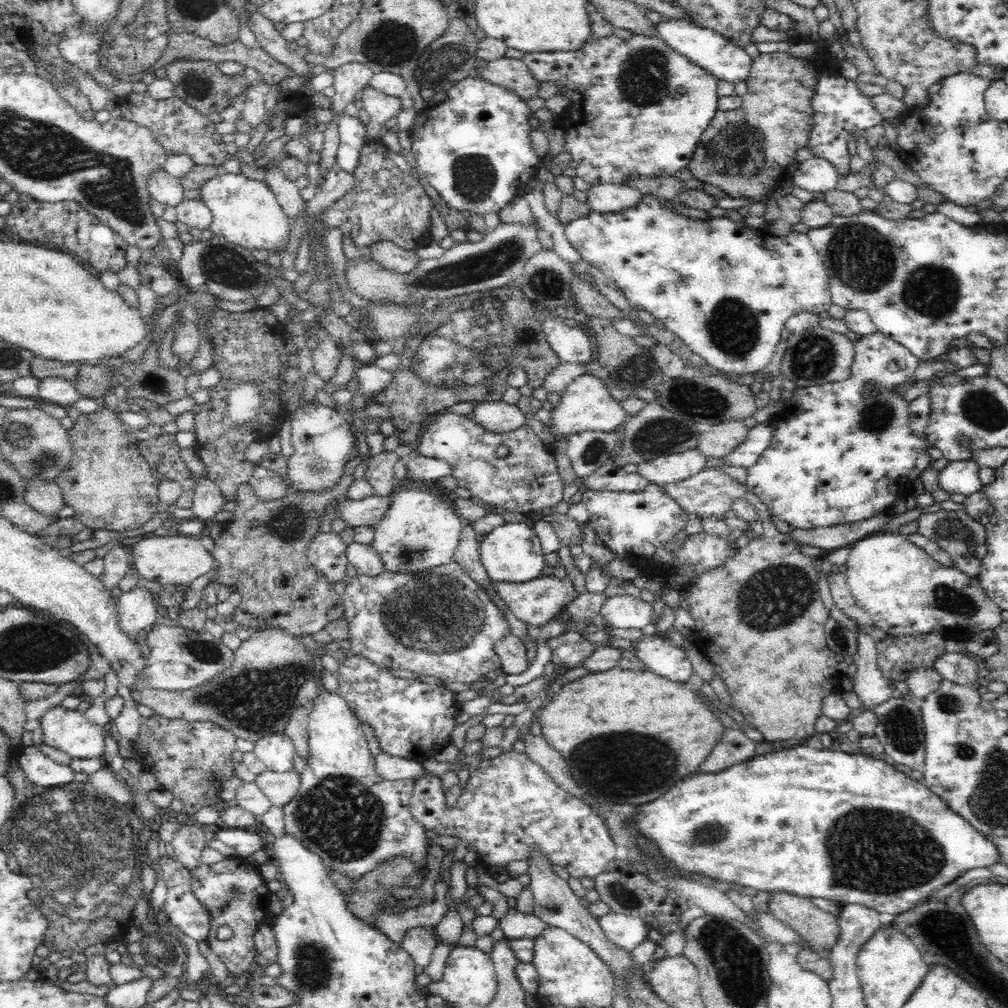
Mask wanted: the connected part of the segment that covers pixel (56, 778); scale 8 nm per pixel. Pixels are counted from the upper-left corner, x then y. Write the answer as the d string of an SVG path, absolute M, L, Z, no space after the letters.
M34 744L18 754L18 764L24 769L29 782L40 787L58 787L73 782L74 770L70 765L56 763Z

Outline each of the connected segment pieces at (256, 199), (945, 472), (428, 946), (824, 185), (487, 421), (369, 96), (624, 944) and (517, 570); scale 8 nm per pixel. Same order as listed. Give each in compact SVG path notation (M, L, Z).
M222 172L200 188L201 199L212 212L211 232L230 243L250 250L276 251L278 255L290 240L291 219L281 210L276 196L266 183L250 180L242 174Z
M972 459L952 461L939 471L939 486L950 494L958 493L968 496L980 490L982 486L978 470L980 465Z
M409 926L401 947L414 959L418 966L428 966L434 947L437 945L432 929Z
M812 157L798 163L798 168L791 177L792 187L808 192L830 192L838 188L838 172L824 158Z
M502 399L477 403L468 417L492 433L507 433L526 425L526 414L518 405L508 404Z
M370 85L365 86L358 97L370 117L369 123L365 125L366 137L370 142L380 140L386 131L385 122L397 116L401 109L401 97L388 96Z
M610 911L598 917L602 931L614 945L632 952L648 938L648 929L642 918L626 913Z
M505 522L497 526L492 532L485 534L485 538L479 542L479 549L482 565L484 565L489 578L495 583L499 583L500 581L516 583L528 582L532 579L542 577L542 570L544 570L546 566L546 562L544 561L546 553L543 551L541 540L536 534L536 531L526 523Z

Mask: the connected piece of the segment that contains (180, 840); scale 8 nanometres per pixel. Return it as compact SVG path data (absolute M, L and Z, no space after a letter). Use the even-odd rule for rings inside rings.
M197 823L182 825L170 843L175 850L173 858L184 868L191 871L203 864L200 854L208 843L201 825Z

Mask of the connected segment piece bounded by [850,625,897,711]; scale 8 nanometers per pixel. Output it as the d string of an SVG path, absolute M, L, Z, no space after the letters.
M859 625L859 632L855 636L858 650L850 659L858 667L853 692L860 698L865 711L873 711L878 704L884 704L897 693L893 690L892 682L886 680L878 669L877 643L864 632L864 627Z

